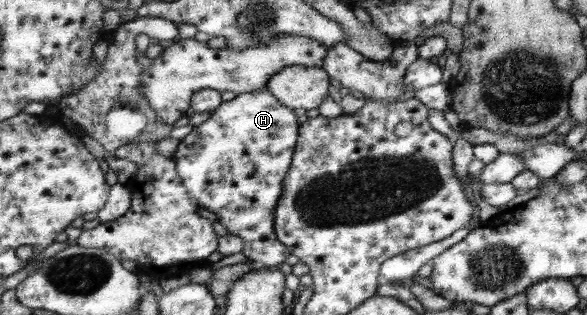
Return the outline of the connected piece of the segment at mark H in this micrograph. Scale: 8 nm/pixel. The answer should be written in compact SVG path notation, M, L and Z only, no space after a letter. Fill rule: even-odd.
M264 86L262 89L239 94L232 101L224 101L211 112L208 120L193 127L185 138L180 140L173 153L178 161L178 172L184 187L197 199L199 207L215 213L229 233L244 240L244 255L257 265L276 268L282 265L291 250L276 239L274 233L274 208L282 195L283 181L291 166L291 159L298 135L298 117L287 105L280 103L279 97Z

